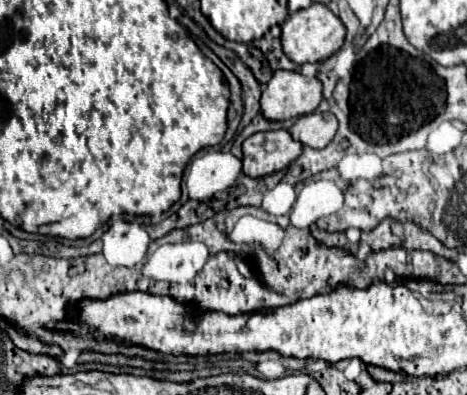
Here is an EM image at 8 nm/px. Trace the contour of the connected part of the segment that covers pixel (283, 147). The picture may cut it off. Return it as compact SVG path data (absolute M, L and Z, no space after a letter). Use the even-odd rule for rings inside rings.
M287 130L255 132L249 136L243 150L243 172L249 178L261 178L285 170L301 154L301 144L295 142Z

